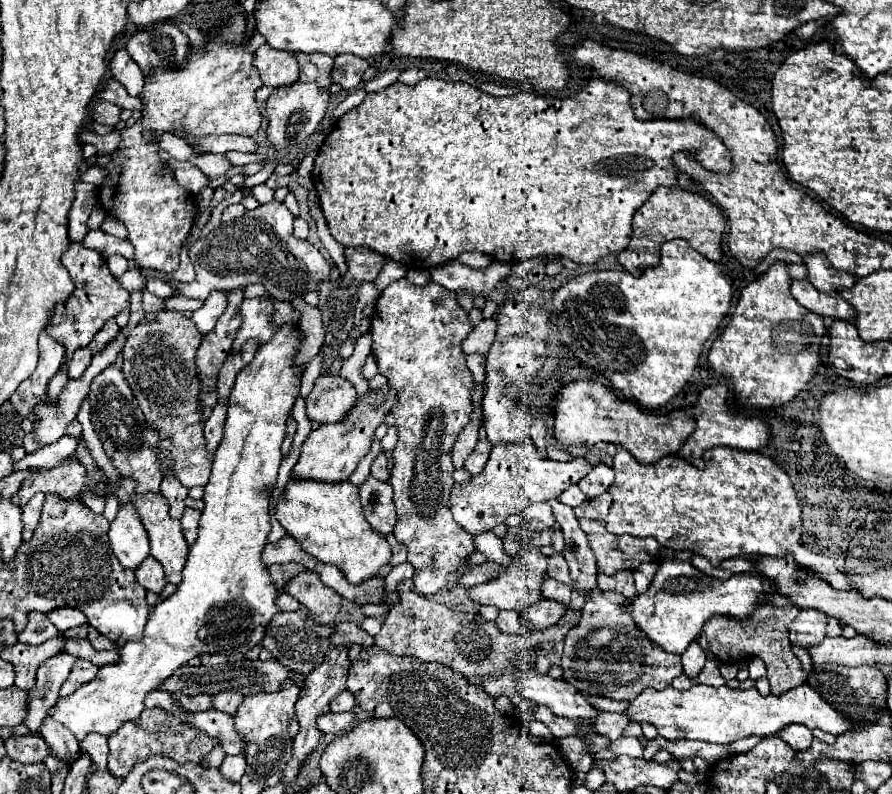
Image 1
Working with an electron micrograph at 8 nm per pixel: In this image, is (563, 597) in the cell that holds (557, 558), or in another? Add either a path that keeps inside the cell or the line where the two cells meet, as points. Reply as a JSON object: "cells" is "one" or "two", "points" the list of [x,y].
{"cells":"two","points":[[547,576],[551,577],[552,579],[555,579],[556,581],[559,581],[560,583],[565,583],[566,585],[569,585],[571,588]]}

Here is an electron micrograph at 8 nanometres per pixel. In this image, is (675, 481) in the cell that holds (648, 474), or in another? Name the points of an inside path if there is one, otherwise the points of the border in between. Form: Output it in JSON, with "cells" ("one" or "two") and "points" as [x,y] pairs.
{"cells":"one","points":[[648,479]]}

